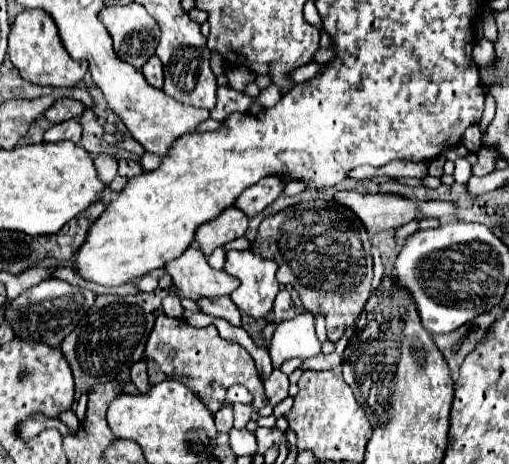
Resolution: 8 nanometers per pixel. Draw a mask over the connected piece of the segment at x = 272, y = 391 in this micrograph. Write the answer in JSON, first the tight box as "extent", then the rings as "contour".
{"extent":[259,369,289,417],"contour":[[[273,369],[269,379],[265,379],[265,393],[267,393],[267,397],[269,397],[269,405],[263,407],[259,413],[265,415],[265,417],[271,415],[271,413],[273,413],[273,407],[287,397],[287,389],[289,389],[289,379],[287,379],[287,375],[279,369]]]}

